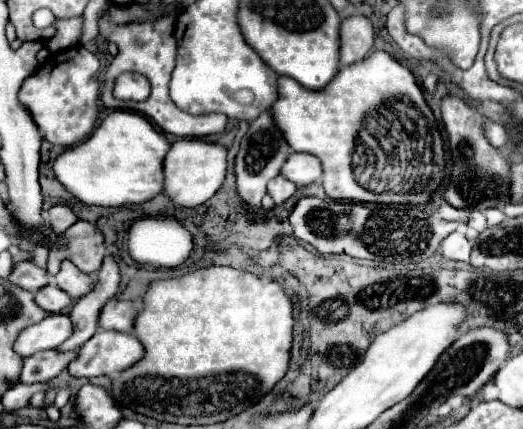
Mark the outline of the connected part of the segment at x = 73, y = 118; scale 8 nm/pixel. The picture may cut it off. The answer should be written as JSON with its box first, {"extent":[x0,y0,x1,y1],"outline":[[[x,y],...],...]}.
{"extent":[18,44,100,146],"outline":[[[76,44],[68,50],[50,54],[38,70],[24,80],[18,100],[30,112],[44,140],[58,146],[74,146],[94,130],[100,114],[98,68],[98,56],[88,52],[82,44]]]}

